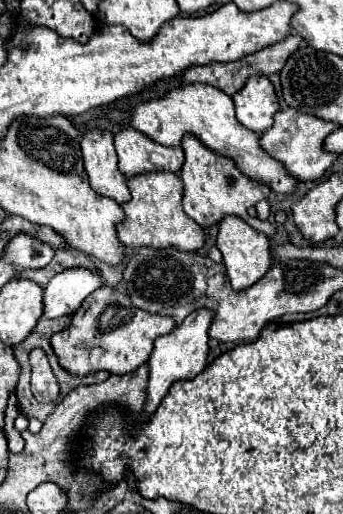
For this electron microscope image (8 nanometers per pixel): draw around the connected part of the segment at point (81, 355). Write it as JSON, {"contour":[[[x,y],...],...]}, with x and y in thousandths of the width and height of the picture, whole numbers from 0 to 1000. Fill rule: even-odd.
{"contour":[[[289,560],[242,584],[236,599],[213,615],[207,634],[149,658],[149,673],[178,716],[213,732],[254,732],[283,720],[359,732],[423,708],[446,681],[452,658],[481,654],[504,638],[510,626],[493,615],[434,611],[394,599],[359,560]],[[271,681],[300,681],[300,693],[283,704],[265,704]]]}

